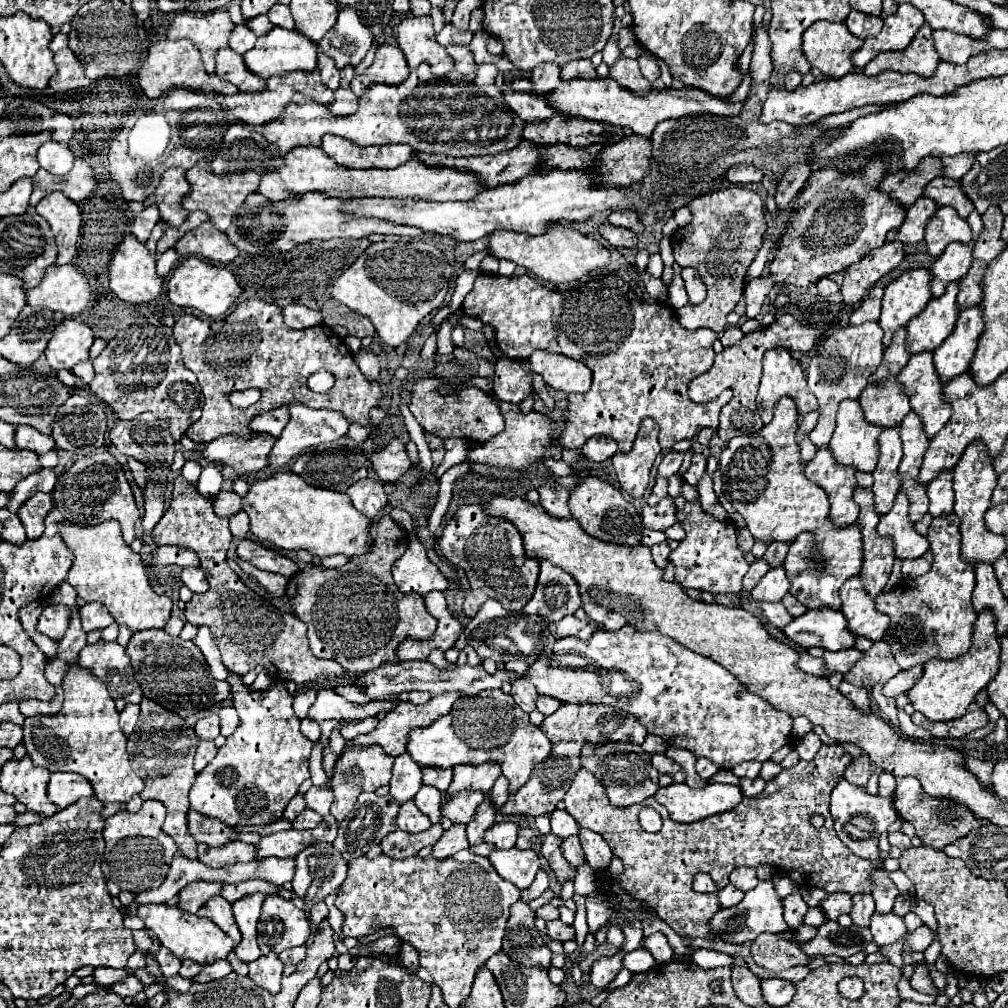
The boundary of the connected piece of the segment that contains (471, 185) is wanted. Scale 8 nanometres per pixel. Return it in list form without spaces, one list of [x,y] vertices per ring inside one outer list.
[[[294,147],[284,155],[284,165],[262,175],[258,193],[278,203],[286,197],[304,195],[308,191],[324,193],[326,197],[342,197],[342,199],[360,199],[360,197],[412,197],[422,201],[452,201],[452,199],[470,199],[484,191],[470,173],[458,173],[452,169],[426,169],[426,165],[418,165],[418,161],[410,159],[396,169],[348,169],[334,165],[326,153],[318,147]]]

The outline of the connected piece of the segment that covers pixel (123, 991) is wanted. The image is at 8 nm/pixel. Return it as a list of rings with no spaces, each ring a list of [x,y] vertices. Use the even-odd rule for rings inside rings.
[[[128,975],[128,977],[124,977],[124,981],[118,981],[118,983],[114,983],[112,987],[110,987],[110,991],[112,993],[116,993],[118,997],[134,997],[134,995],[138,995],[140,991],[144,989],[144,985],[134,977],[134,975]]]

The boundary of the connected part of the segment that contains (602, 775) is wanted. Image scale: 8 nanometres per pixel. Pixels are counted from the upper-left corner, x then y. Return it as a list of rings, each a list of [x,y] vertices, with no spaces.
[[[610,743],[610,745],[586,745],[582,749],[580,765],[588,769],[604,785],[606,795],[614,807],[628,807],[642,803],[658,791],[660,773],[650,765],[650,755],[634,743]]]

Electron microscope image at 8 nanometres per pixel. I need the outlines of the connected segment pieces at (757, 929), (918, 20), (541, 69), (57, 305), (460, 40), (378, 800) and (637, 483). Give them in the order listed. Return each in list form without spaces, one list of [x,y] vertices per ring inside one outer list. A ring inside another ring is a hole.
[[[760,881],[758,887],[748,891],[744,895],[744,899],[736,907],[718,911],[712,917],[710,927],[726,943],[740,943],[740,945],[754,941],[754,937],[758,937],[760,933],[784,933],[784,931],[790,931],[788,923],[782,917],[782,903],[780,903],[780,897],[776,895],[774,887],[772,887],[772,881]]]
[[[910,3],[898,5],[898,11],[884,19],[884,27],[876,37],[864,39],[864,45],[852,53],[852,63],[864,67],[882,51],[902,51],[910,45],[916,31],[922,27],[924,15]]]
[[[542,63],[532,69],[532,95],[546,95],[560,87],[560,69],[554,63]]]
[[[50,265],[44,271],[40,285],[26,291],[26,303],[32,307],[46,307],[64,317],[80,315],[90,301],[88,279],[72,265]]]
[[[446,25],[438,35],[436,35],[436,41],[442,45],[442,47],[448,47],[448,45],[470,45],[472,41],[472,33],[470,31],[460,31],[460,29],[454,29],[454,25]]]
[[[362,793],[352,809],[350,815],[346,815],[346,819],[340,823],[338,827],[338,837],[334,841],[334,847],[342,853],[344,861],[350,863],[354,857],[366,855],[370,851],[372,845],[378,845],[388,833],[396,831],[398,827],[394,825],[396,815],[400,811],[398,801],[394,801],[390,795],[386,797],[378,797],[376,793]]]
[[[644,419],[640,425],[640,433],[634,441],[634,447],[628,453],[618,451],[612,457],[620,489],[634,499],[644,497],[650,483],[650,469],[658,453],[660,453],[658,425],[652,419]]]

